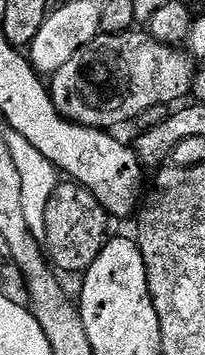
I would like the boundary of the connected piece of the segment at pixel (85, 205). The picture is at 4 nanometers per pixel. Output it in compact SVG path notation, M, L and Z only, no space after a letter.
M73 182L59 183L52 198L48 200L47 232L44 239L48 245L49 257L59 273L84 274L90 269L108 239L106 220L108 213L104 206L87 188Z

